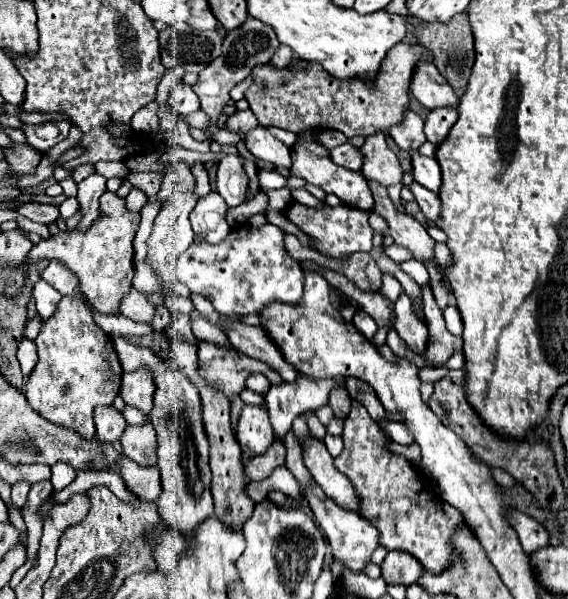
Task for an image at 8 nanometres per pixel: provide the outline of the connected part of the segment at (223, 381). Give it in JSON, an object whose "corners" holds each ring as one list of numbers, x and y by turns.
{"corners":[[203,341,199,345,197,357,199,357,199,375,207,381,207,385,211,385,215,391,221,391,227,399,237,397,245,387,247,375,255,371,267,375,271,385,281,383,279,373,275,373,269,365,263,365,263,361,251,359,243,353,227,351,209,341]]}

